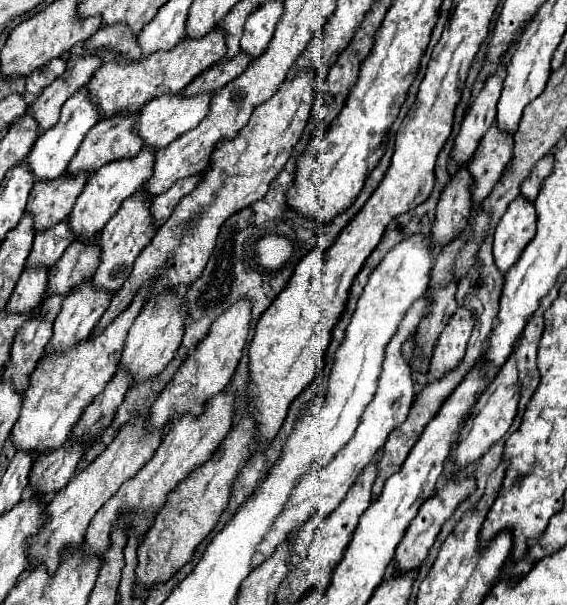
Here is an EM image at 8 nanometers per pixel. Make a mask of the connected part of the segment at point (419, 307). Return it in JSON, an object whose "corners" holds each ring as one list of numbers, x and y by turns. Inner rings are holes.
{"corners":[[428,292,416,300,412,304,412,308,408,310,408,314,404,316,404,320,400,322,400,328,396,332,396,336,390,340,388,348,386,348,386,358,384,358,384,364,382,364,382,374,380,374,380,380,378,380,378,390,374,394,374,400,368,404,368,410,362,414,360,418,360,426,356,428,356,434,352,436,352,440,348,442,348,446,344,446,344,450,340,450,340,454,336,454,336,458,326,466,321,468,317,462,312,464,312,468,308,470,308,476,304,476,300,480,300,484,296,486,296,490,292,492,292,498,288,502,288,506,284,508,284,512,276,518,272,530,268,532,268,536,264,538,264,542,258,546,256,554,254,554,254,564,252,566,258,566,262,564,274,550,278,544,284,542,284,538,292,532,296,532,306,520,310,520,314,514,326,518,336,506,338,502,344,498,346,490,354,484,356,476,360,474,360,470,372,462,374,454,378,448,384,446,388,434,400,426,404,422,404,418,408,416,408,410,412,406,412,400,414,400,414,386,412,386,412,378,410,378,410,370,408,370,408,364,406,360,402,358,400,354,400,346,402,342,406,342,418,328,418,322,420,318,424,318,428,314,428,308,426,308,426,296]]}

